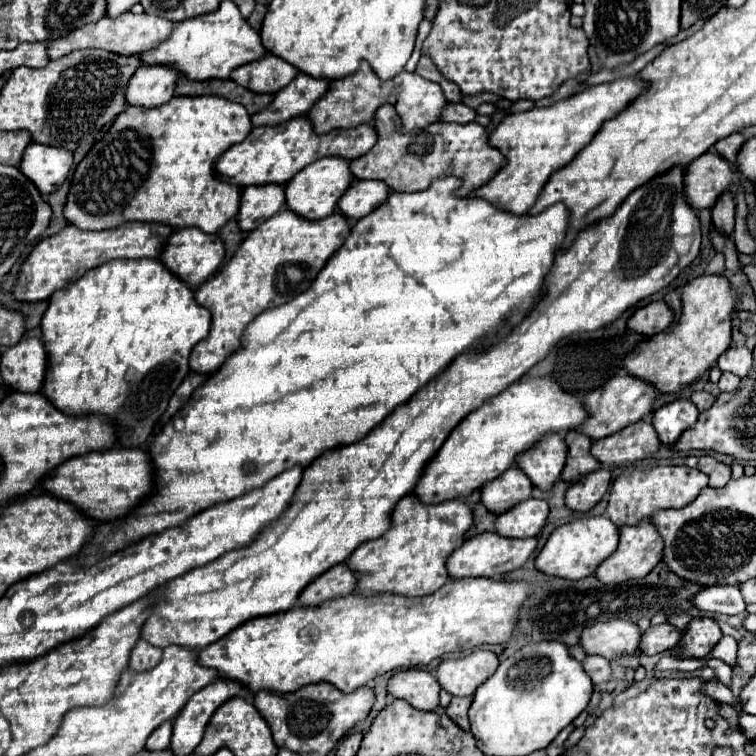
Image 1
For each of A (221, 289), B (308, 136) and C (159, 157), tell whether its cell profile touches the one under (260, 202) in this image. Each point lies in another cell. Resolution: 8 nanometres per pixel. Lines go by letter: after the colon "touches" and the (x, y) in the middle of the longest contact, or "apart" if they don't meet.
A: touches (266, 219)
B: touches (262, 185)
C: touches (239, 203)

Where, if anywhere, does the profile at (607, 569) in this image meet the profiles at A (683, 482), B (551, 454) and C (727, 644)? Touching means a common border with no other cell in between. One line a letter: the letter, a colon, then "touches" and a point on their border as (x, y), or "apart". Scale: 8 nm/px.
A: touches (633, 524)
B: apart
C: apart

